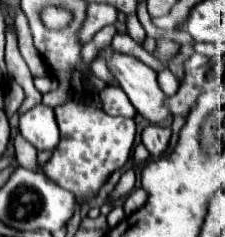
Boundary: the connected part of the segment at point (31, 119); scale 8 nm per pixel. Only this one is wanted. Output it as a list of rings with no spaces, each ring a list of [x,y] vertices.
[[[42,102],[20,116],[20,132],[38,152],[54,150],[60,140],[54,110]]]

